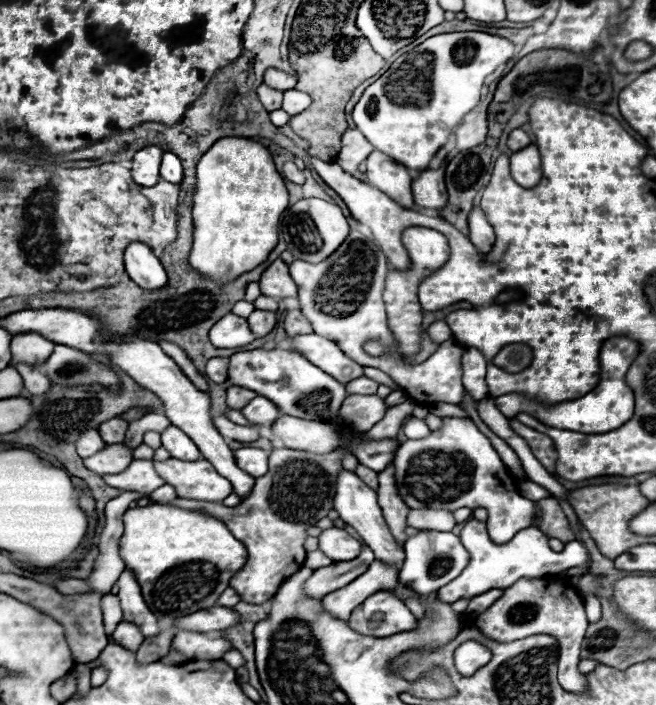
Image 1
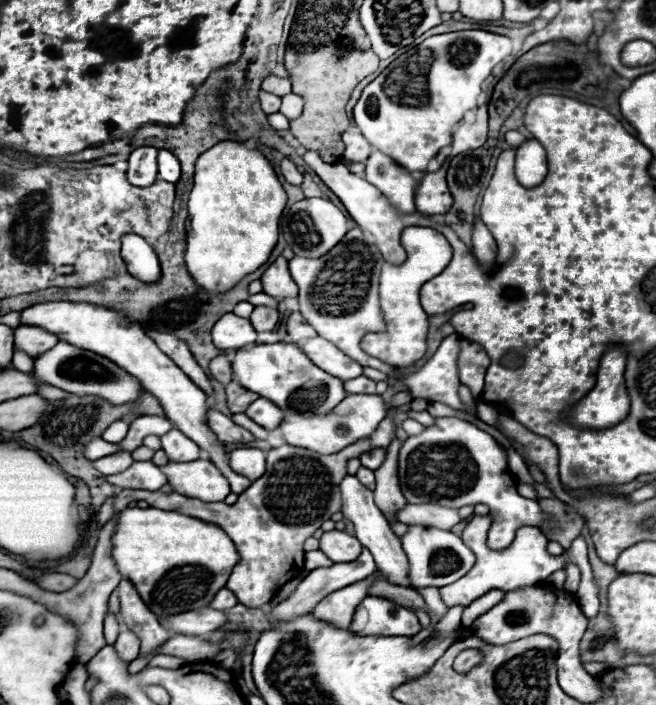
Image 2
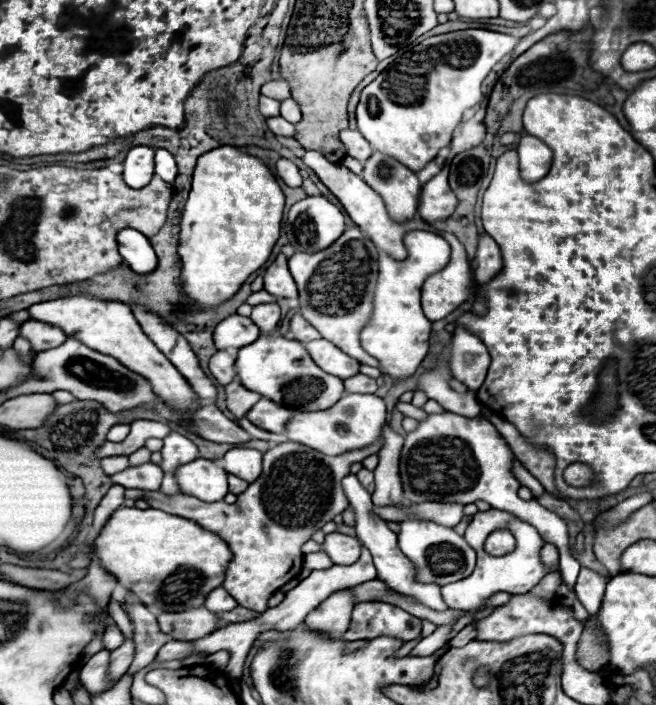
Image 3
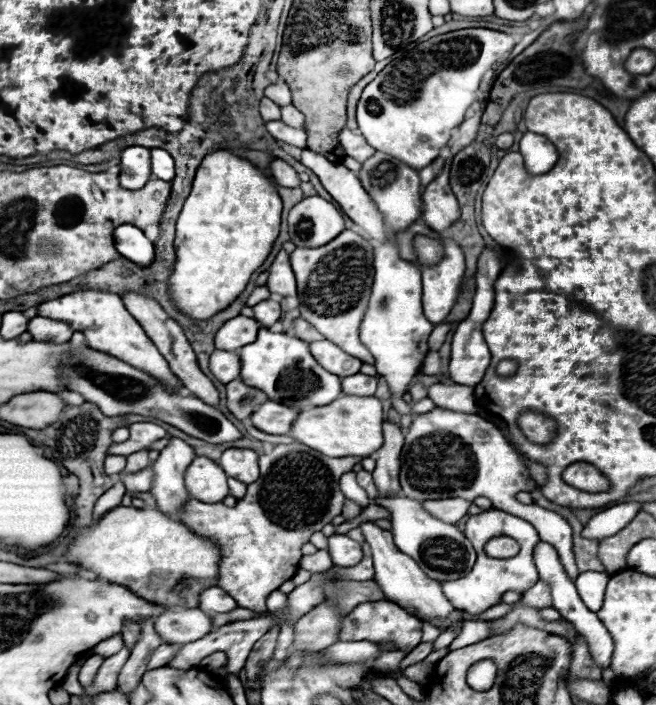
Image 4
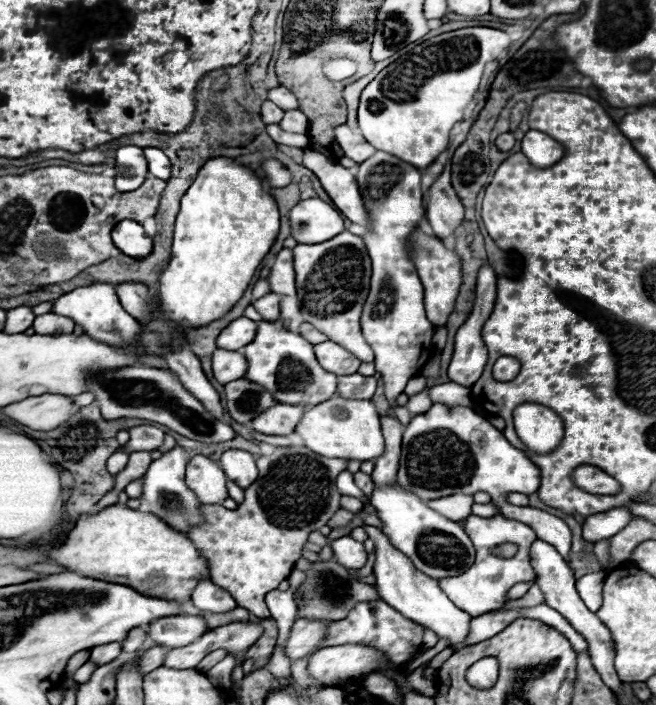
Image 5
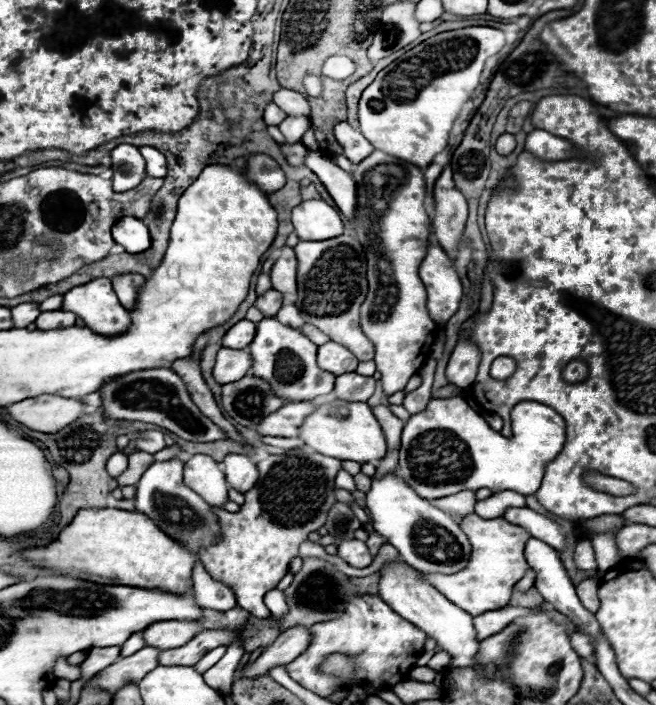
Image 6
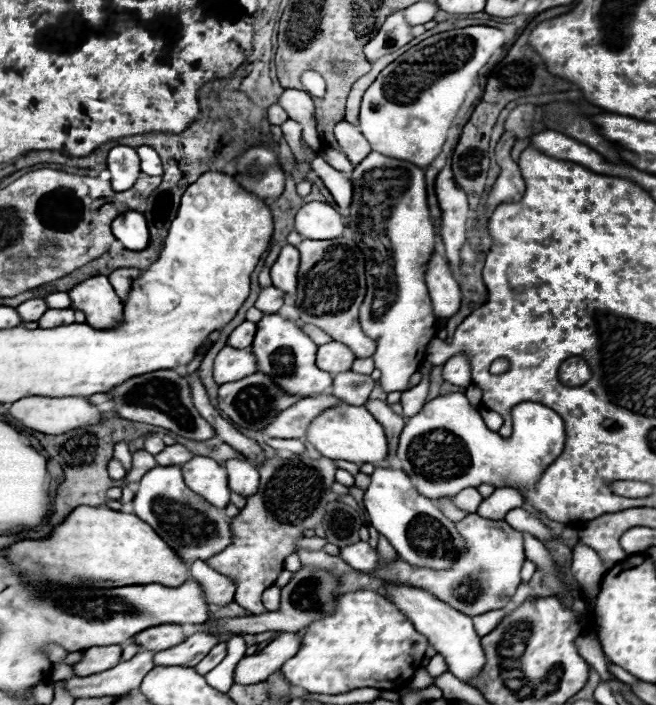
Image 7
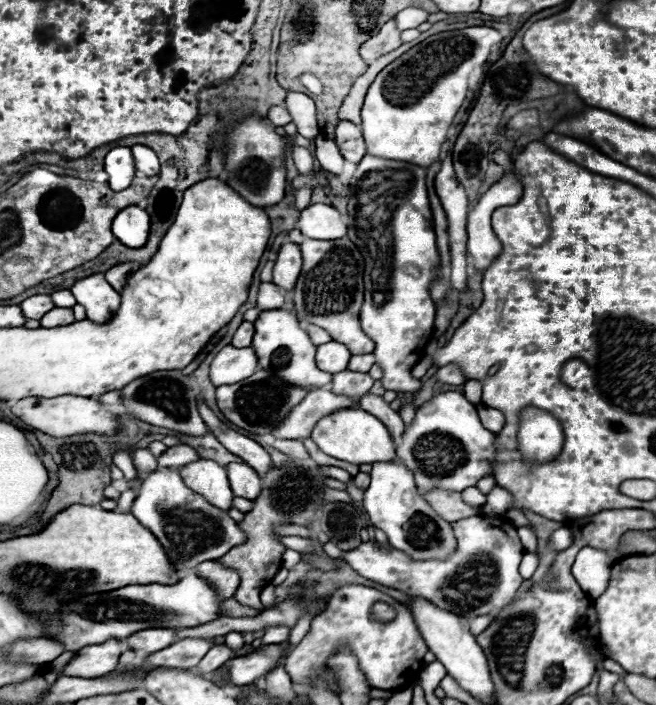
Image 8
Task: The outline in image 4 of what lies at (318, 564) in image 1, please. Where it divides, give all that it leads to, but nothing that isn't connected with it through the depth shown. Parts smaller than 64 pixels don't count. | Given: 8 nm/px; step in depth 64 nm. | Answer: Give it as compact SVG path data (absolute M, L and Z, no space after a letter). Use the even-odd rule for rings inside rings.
M318 550L316 554L301 558L299 568L310 572L326 572L326 568L332 568L332 560L326 550Z

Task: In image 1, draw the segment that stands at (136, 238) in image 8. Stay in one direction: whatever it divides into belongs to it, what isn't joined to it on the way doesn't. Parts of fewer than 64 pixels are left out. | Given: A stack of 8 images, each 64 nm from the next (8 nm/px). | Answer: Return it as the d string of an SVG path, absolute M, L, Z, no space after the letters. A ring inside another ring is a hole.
M140 242L130 244L130 248L126 248L124 260L126 260L128 276L142 290L158 290L168 284L166 270L162 268L160 260L146 244L140 244Z

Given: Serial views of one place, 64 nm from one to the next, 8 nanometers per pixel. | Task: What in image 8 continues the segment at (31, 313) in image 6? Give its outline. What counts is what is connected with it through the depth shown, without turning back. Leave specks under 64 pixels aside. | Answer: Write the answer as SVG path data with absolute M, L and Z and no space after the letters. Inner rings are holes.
M38 294L38 296L34 296L34 298L24 300L24 302L20 304L20 308L22 308L22 314L24 314L28 320L32 320L32 318L40 320L50 308L54 308L54 304L52 304L52 298L50 298L50 296Z

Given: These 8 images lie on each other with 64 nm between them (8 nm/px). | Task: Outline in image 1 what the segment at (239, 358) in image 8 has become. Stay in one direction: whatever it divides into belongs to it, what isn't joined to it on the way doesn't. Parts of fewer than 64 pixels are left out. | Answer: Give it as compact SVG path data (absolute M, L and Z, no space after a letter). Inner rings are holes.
M212 358L206 362L204 376L214 384L224 384L226 382L226 370L228 370L228 364L224 358Z

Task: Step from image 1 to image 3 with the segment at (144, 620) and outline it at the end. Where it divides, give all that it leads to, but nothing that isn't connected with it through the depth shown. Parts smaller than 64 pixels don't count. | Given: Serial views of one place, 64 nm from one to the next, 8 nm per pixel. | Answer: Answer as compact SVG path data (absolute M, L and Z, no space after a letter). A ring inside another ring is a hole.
M128 590L124 600L126 600L126 614L132 622L132 634L136 642L136 656L128 672L138 672L156 658L158 648L162 648L162 644L166 644L170 636L166 636L158 628L156 616L138 600L138 596L134 596Z

